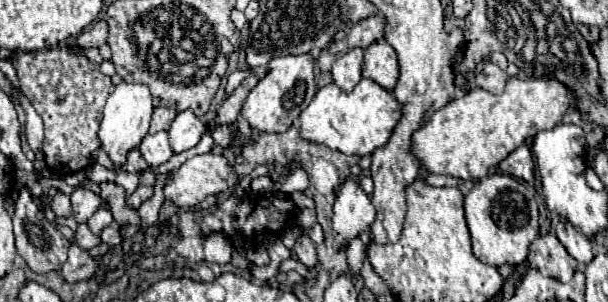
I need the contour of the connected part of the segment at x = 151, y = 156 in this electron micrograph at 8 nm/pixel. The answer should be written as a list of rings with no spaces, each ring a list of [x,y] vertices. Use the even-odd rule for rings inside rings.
[[[159,131],[155,135],[145,135],[139,145],[139,151],[141,151],[143,159],[147,161],[147,165],[153,169],[167,163],[173,157],[167,131]]]

